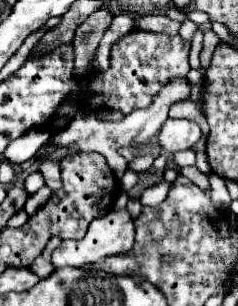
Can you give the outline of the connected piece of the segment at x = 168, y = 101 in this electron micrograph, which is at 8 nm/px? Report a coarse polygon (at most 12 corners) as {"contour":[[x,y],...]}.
{"contour":[[173,79],[147,109],[121,121],[79,111],[47,145],[101,153],[117,177],[127,171],[119,149],[143,147],[189,99],[187,79]]}

